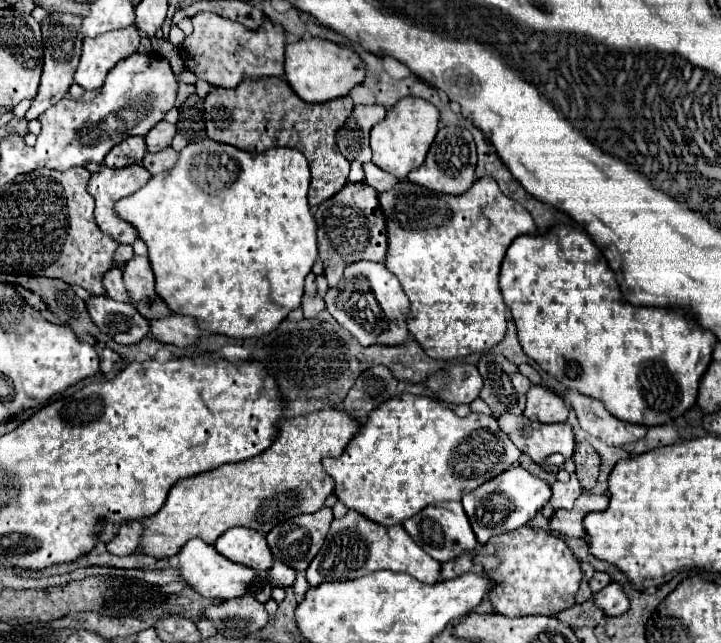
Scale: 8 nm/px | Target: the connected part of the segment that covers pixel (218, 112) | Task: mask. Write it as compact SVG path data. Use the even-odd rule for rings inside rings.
M284 77L270 79L246 79L234 89L214 89L204 99L206 133L210 139L234 145L242 151L258 153L270 147L290 147L304 153L312 171L312 183L308 191L308 203L320 205L334 197L348 179L350 163L336 147L336 131L344 125L352 113L352 99L342 97L326 103L302 101Z

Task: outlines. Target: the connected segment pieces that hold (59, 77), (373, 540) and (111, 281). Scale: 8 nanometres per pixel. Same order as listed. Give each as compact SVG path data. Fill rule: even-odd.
M48 13L48 17L42 21L42 41L44 41L44 73L42 73L42 83L38 89L38 95L32 103L32 107L26 113L26 119L38 119L42 111L46 111L48 107L56 105L60 99L64 99L64 95L68 93L70 85L74 83L74 71L78 67L80 61L80 53L82 53L82 33L80 33L80 25L82 25L82 17L72 15L72 13Z
M348 511L342 519L334 519L332 527L328 531L328 537L318 551L318 555L312 559L312 563L306 569L306 579L312 587L324 583L324 581L348 581L358 579L368 573L390 569L396 573L408 573L414 579L422 583L438 583L440 581L440 563L434 561L428 553L424 553L402 529L402 525L396 527L384 527L378 523L372 523L370 519L362 517L356 511Z
M112 267L106 271L104 275L104 287L106 287L106 295L112 297L114 301L128 301L128 293L126 293L126 287L122 285L122 271L120 267Z

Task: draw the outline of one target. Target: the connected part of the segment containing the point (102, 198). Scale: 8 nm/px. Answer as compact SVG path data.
M132 165L132 167L124 167L124 169L110 169L110 167L102 167L98 173L94 173L88 181L88 193L94 197L96 201L96 209L94 209L94 217L96 217L96 225L100 227L102 233L106 233L108 237L112 237L118 243L134 243L134 239L138 237L138 233L134 233L132 225L126 225L124 221L118 221L118 217L114 217L114 203L122 197L132 195L134 191L138 191L140 187L144 187L148 183L150 175L144 171L142 165Z

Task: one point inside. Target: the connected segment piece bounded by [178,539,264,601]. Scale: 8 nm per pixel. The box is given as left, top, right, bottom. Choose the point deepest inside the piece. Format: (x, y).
(204, 569)

